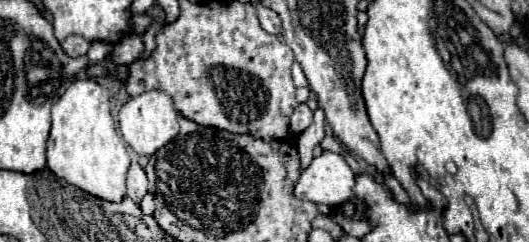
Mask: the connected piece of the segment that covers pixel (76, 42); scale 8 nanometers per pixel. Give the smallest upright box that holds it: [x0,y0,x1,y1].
[61,34,91,56]

